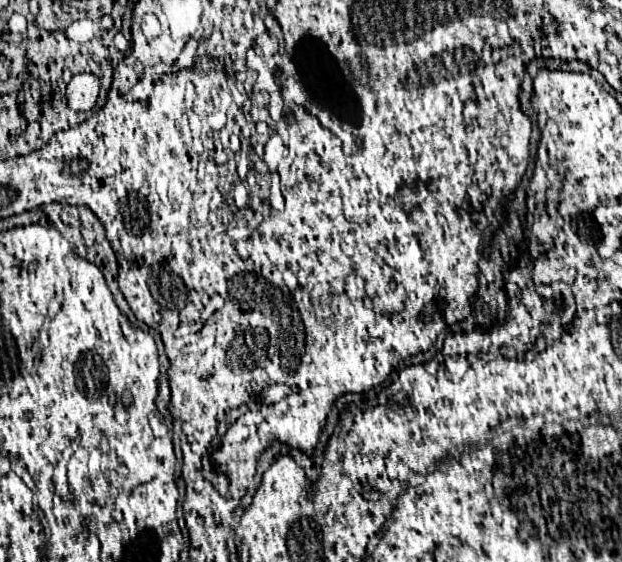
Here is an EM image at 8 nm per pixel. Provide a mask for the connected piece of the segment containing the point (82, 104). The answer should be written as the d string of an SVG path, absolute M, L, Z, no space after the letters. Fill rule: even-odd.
M79 73L67 85L67 101L75 111L91 111L99 99L101 81L93 73Z

